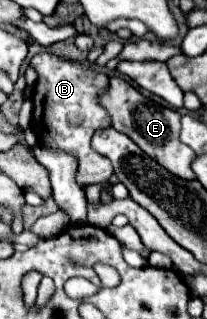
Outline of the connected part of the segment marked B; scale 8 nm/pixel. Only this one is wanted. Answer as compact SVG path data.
M46 52L36 54L30 60L30 66L38 74L32 92L34 112L30 124L32 132L38 138L38 144L74 156L78 160L76 182L81 187L108 182L112 176L112 164L108 158L96 154L90 146L90 140L96 130L112 126L110 114L100 104L100 96L108 90L108 76L102 72L84 70L80 64L66 62Z

